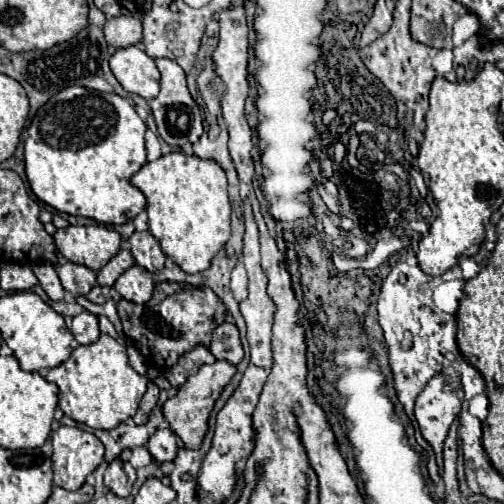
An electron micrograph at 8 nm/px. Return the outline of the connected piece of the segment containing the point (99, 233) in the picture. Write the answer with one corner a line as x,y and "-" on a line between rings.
68,225
64,229
56,229
52,237
56,249
66,261
84,265
92,271
100,271
120,251
120,235
114,229
102,225

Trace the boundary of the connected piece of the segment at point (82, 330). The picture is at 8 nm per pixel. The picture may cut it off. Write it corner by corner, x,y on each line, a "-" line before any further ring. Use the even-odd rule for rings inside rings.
82,311
80,315
74,317
70,331
72,331
74,339
76,339
80,345
90,345
90,343
94,343
94,341
100,337
98,317
92,315
92,313
88,313
88,311

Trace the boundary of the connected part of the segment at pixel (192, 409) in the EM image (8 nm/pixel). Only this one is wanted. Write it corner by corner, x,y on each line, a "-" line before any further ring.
224,361
204,365
204,367
200,367
200,371
196,375
190,375
186,379
186,383
178,389
178,393
174,397
170,397
164,403
164,407
162,407
164,419
170,423
170,429
182,439
184,447
188,447
188,449
200,447
200,443
208,431
208,415
214,407
214,401
218,399
220,391
232,379
234,373
236,373
236,367
232,367
230,363
224,363

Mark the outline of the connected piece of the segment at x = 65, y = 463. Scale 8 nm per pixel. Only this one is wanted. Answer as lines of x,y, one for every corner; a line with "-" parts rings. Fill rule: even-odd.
60,425
58,431
52,433
52,469
54,469
54,483
58,487
76,491
84,485
86,477
100,465
100,461
104,459
104,445
100,443
100,439
84,429
78,427
68,427
68,425

